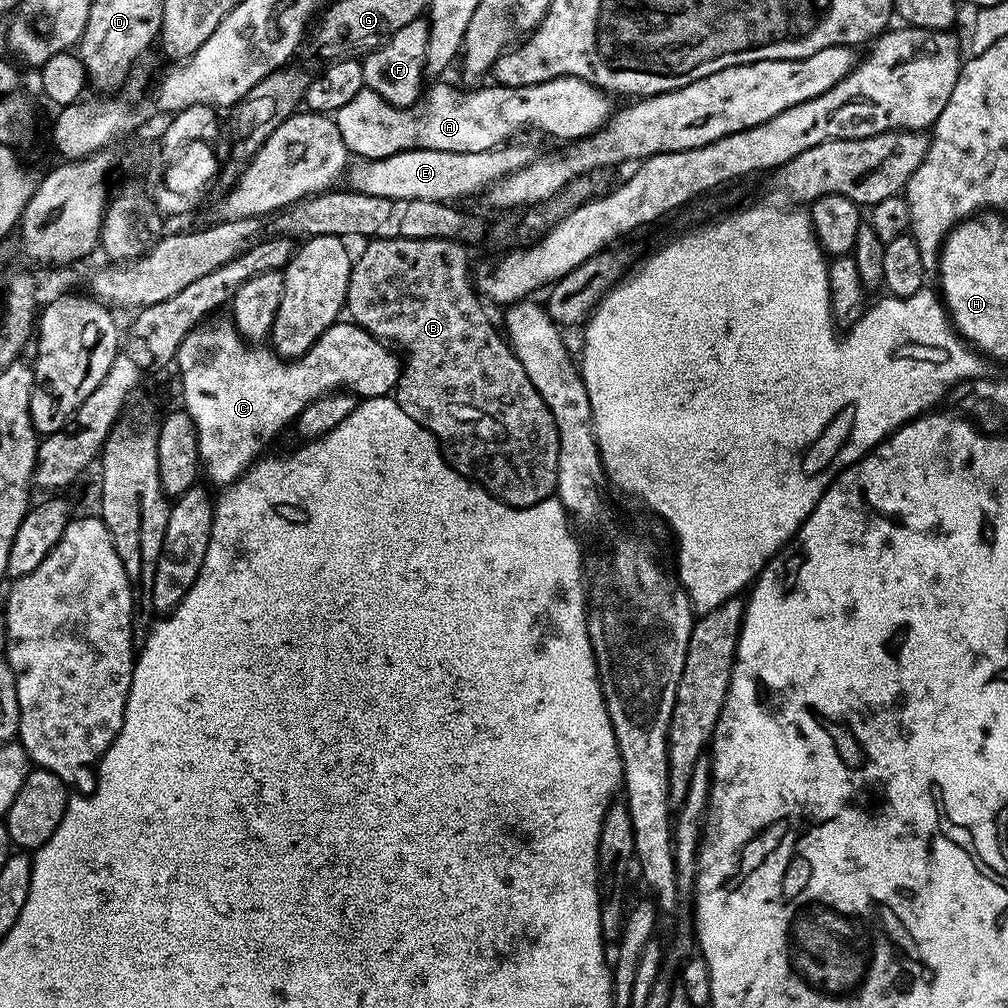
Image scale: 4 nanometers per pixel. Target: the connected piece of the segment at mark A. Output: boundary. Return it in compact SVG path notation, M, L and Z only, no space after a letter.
M559 76L534 86L489 84L489 88L464 90L468 92L459 92L448 84L436 84L427 89L419 103L409 108L395 108L370 89L361 87L352 101L334 113L334 119L353 157L381 160L407 148L478 154L509 143L527 128L537 128L563 142L575 142L604 127L614 111L614 105L608 101L609 93L573 76Z

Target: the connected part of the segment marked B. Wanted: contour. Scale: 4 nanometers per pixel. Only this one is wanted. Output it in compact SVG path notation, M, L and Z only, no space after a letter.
M418 238L417 240L403 239L369 239L364 244L365 248L361 250L360 257L352 260L352 273L348 279L348 302L346 312L350 315L351 323L357 324L359 328L365 328L371 336L377 340L383 340L389 345L395 346L397 349L405 348L408 351L408 357L405 355L402 360L400 369L400 383L394 389L394 399L398 402L398 406L402 406L402 410L406 410L406 414L410 414L410 418L414 418L414 422L418 422L430 433L440 444L440 451L444 457L448 459L448 465L452 467L458 474L462 474L467 480L472 480L476 484L480 484L494 498L498 498L504 504L510 505L512 508L533 508L538 502L555 497L557 495L556 487L558 486L558 446L560 445L560 431L554 422L554 414L550 414L550 406L546 406L546 402L542 402L542 394L538 394L538 390L534 390L534 382L530 382L530 378L526 374L526 370L522 370L522 362L518 362L518 358L512 352L511 347L503 335L492 325L490 317L484 313L485 305L482 303L481 297L478 295L477 289L474 287L474 280L468 277L468 252L463 243L459 240L447 240L446 238Z

